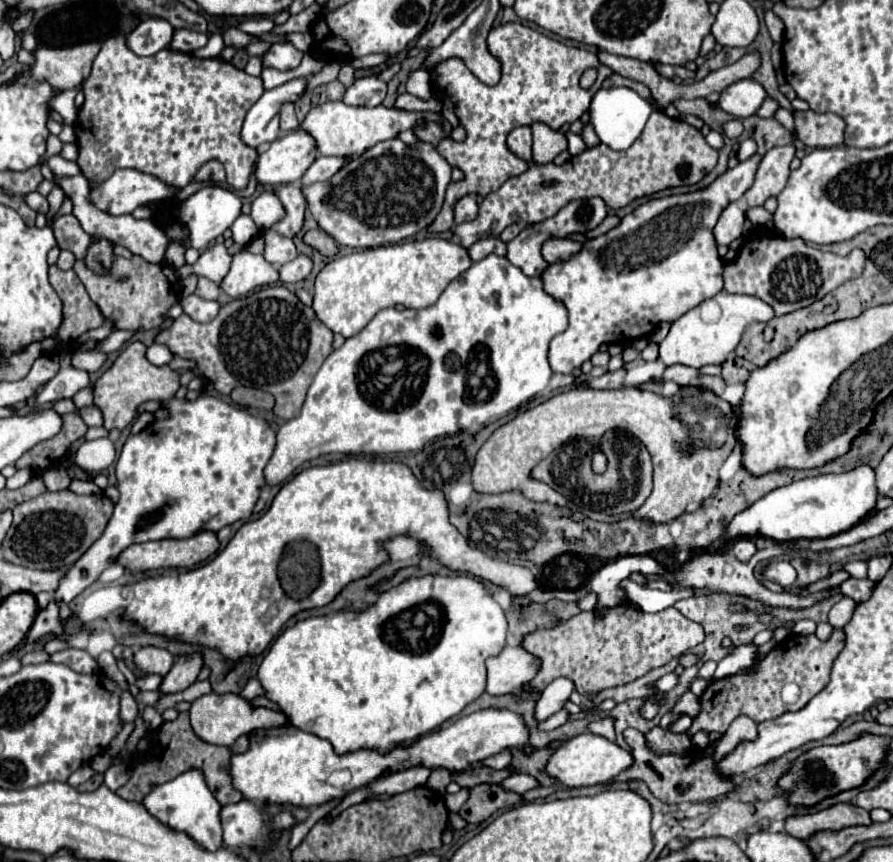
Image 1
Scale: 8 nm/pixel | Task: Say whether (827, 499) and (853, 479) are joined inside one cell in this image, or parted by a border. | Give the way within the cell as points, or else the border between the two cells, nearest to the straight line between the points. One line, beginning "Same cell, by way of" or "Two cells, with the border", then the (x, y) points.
Same cell, by way of (840, 487)

